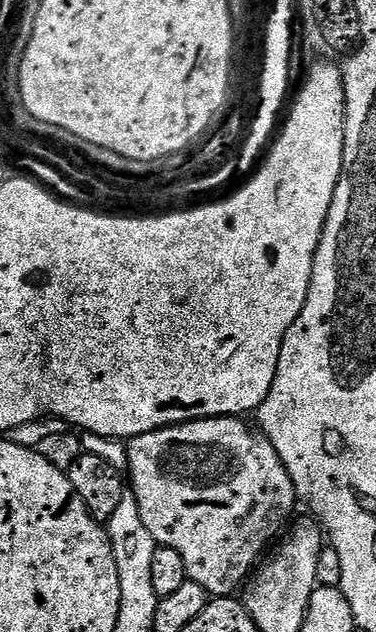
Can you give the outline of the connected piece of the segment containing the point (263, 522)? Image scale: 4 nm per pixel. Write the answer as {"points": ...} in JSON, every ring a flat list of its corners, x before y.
{"points":[[217,416,216,418,208,418,207,420,193,420,187,424,173,424,171,428,157,428,155,432,140,434,135,440,129,441,126,450,128,484,138,502,140,520,144,522,144,526,148,526,148,534,152,534,152,538,161,547,177,550,180,554,180,558,184,558,187,577,192,582,204,586,204,590,209,592,211,597,214,598,233,597,235,593,237,593,234,591,236,591,238,587,239,591,239,589,247,583,252,569,263,559,262,551,264,551,270,543,273,545,275,541,279,539,280,533,291,523,290,515,294,512,294,504,297,505,299,503,292,478,288,474,284,462,280,462,280,458,276,454,272,442,266,435,263,435,261,431,255,430,255,432,253,432,253,430,245,424,246,422,245,419,236,416]]}

